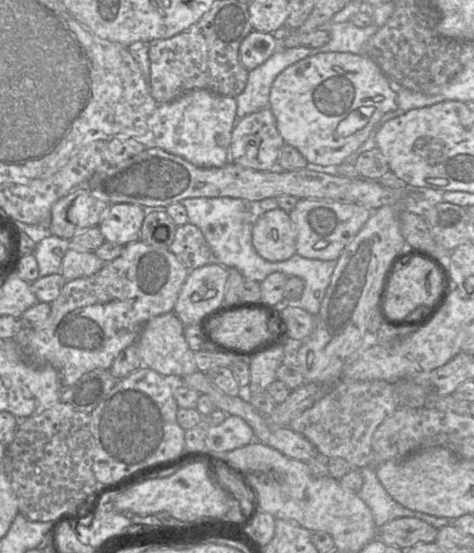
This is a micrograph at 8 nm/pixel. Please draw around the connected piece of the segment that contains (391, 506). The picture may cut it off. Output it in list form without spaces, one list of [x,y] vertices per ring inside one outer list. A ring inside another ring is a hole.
[[[366,466],[360,468],[360,473],[364,483],[360,491],[357,492],[357,495],[370,508],[378,530],[387,522],[401,517],[421,519],[436,529],[440,529],[452,523],[453,520],[412,511],[397,503],[379,481],[375,472],[375,467]]]

